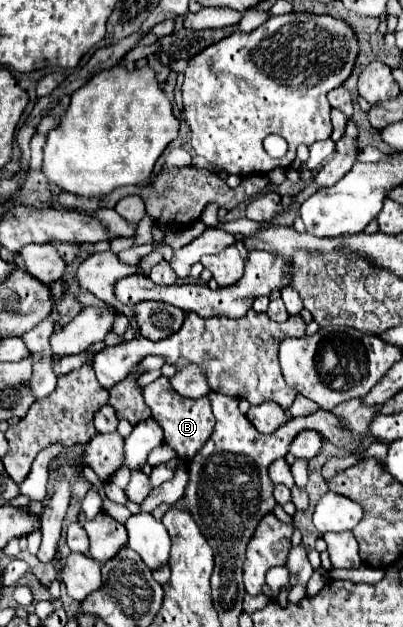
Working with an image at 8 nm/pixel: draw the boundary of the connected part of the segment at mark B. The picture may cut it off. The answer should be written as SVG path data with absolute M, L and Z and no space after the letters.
M159 377L157 381L149 383L143 389L143 397L145 397L145 403L151 407L155 421L165 431L165 443L177 451L179 459L183 459L183 461L193 459L197 455L199 447L203 447L203 443L207 443L207 439L211 437L211 431L215 427L215 417L211 413L209 399L207 397L199 397L199 399L181 397L177 391L171 389L171 383L167 377Z

